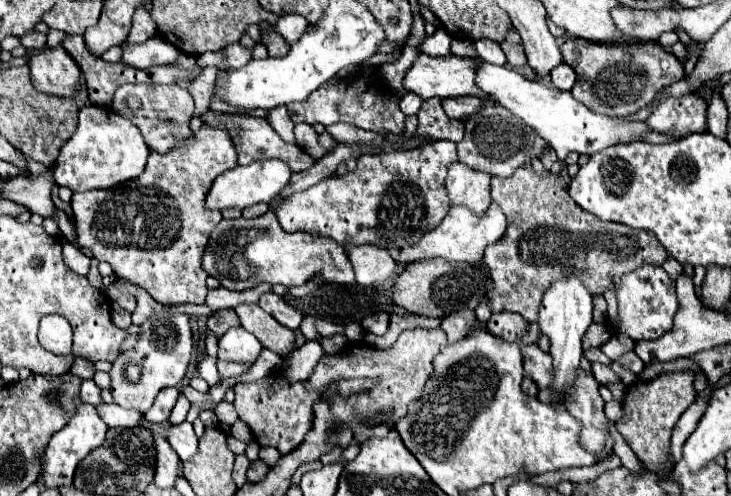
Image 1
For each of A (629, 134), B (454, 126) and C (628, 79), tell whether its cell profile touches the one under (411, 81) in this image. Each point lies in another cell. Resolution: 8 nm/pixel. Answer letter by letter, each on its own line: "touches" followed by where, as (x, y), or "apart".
A: touches (477, 83)
B: touches (434, 96)
C: apart

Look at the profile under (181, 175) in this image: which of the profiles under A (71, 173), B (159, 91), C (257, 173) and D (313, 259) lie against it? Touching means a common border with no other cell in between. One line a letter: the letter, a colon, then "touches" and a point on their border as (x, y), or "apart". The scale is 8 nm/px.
A: touches (118, 183)
B: touches (172, 147)
C: touches (210, 189)
D: touches (205, 248)

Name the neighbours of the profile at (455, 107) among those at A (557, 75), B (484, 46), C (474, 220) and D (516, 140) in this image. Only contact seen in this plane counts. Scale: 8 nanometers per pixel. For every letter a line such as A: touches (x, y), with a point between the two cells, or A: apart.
A: apart
B: apart
C: apart
D: touches (472, 113)

